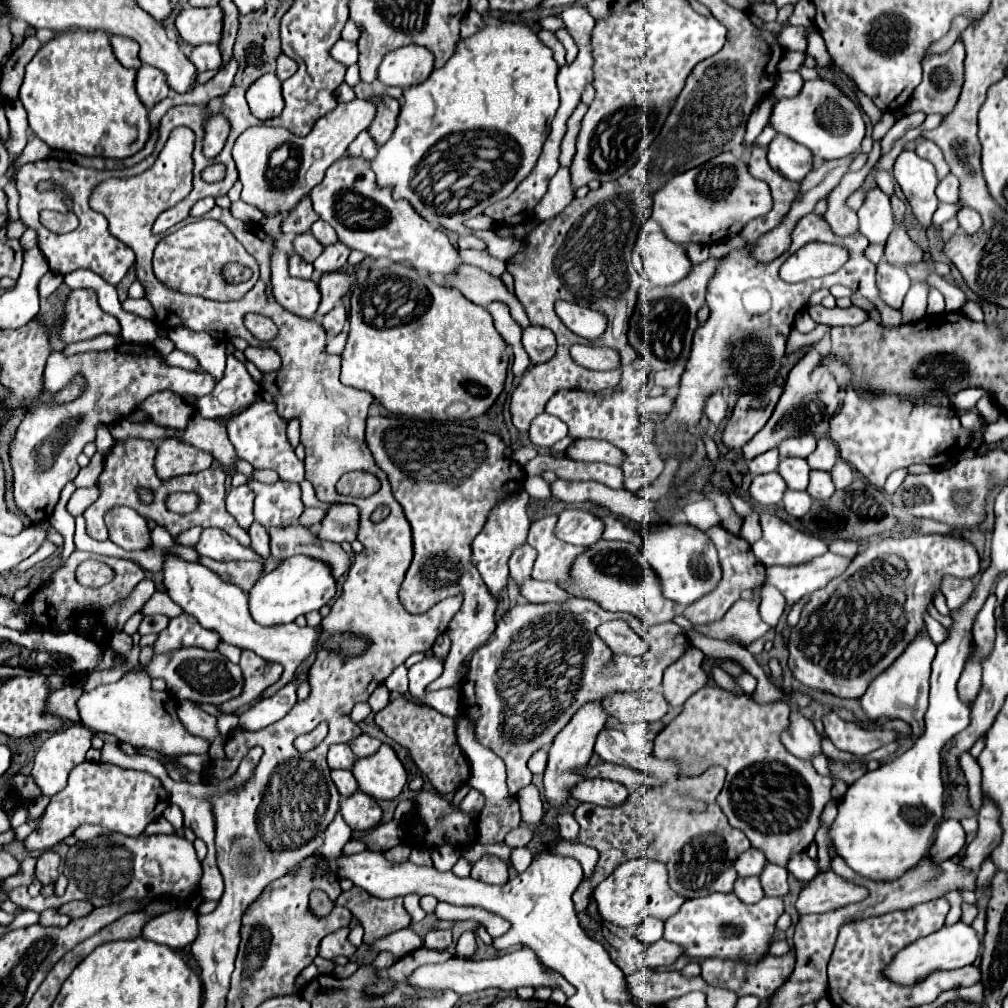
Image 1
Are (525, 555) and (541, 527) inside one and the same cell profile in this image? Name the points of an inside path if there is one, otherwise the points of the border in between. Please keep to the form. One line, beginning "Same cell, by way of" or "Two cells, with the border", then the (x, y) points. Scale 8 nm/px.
Two cells, with the border (527, 543), (537, 550), (537, 558), (534, 562), (531, 577)

